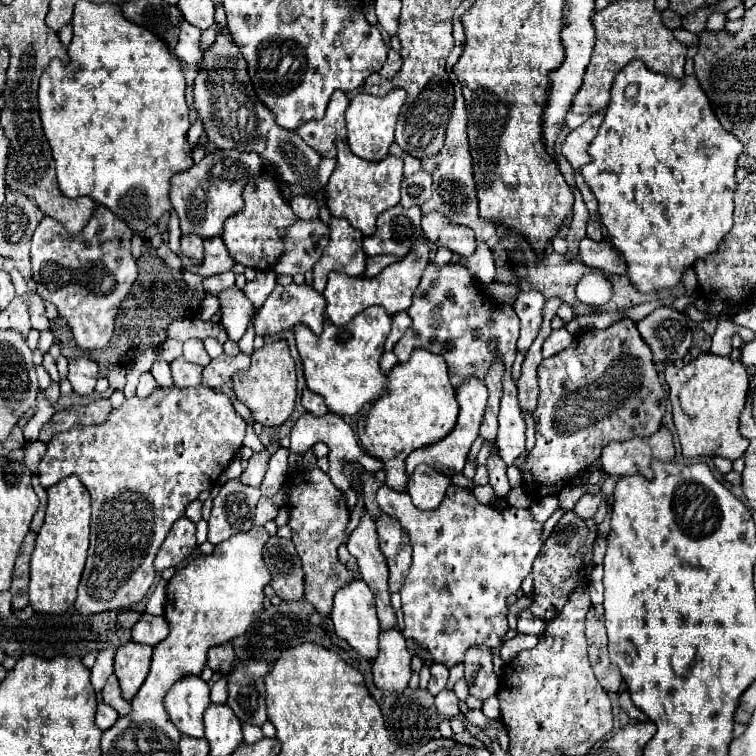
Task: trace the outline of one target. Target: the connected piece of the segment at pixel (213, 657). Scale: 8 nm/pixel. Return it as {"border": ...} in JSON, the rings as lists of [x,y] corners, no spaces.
{"border":[[[230,642],[214,646],[208,650],[208,666],[218,674],[230,672],[232,662],[234,662],[234,648]]]}

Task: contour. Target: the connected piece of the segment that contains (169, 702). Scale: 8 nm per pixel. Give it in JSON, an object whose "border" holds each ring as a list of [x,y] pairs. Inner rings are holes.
{"border":[[[182,676],[166,694],[164,708],[170,722],[188,736],[202,738],[202,714],[210,704],[210,688],[200,676]]]}

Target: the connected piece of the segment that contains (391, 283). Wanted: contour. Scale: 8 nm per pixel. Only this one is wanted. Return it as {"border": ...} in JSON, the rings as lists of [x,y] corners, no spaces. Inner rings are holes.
{"border":[[[418,244],[416,250],[408,252],[402,260],[390,264],[388,268],[384,268],[378,276],[374,278],[366,278],[366,276],[358,276],[358,278],[348,278],[346,274],[334,272],[328,276],[328,286],[324,290],[324,298],[326,298],[326,316],[334,326],[344,326],[348,324],[356,314],[360,314],[364,308],[368,306],[384,306],[386,312],[392,316],[396,312],[404,312],[410,308],[412,304],[412,294],[414,288],[418,286],[418,280],[422,278],[422,272],[428,264],[428,248]]]}

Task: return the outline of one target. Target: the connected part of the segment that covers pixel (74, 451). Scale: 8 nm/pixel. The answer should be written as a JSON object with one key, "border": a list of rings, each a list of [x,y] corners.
{"border":[[[170,386],[170,388],[156,388],[148,398],[130,398],[126,400],[118,410],[112,410],[108,420],[104,424],[92,424],[92,426],[74,426],[66,432],[60,432],[56,434],[50,442],[48,442],[48,450],[46,450],[46,456],[42,458],[40,462],[40,482],[44,488],[50,488],[52,484],[60,482],[62,478],[74,474],[80,478],[80,482],[88,488],[90,496],[92,496],[92,532],[90,532],[90,548],[88,548],[88,560],[86,560],[86,568],[84,568],[84,574],[82,574],[82,580],[80,580],[80,586],[78,586],[78,598],[76,598],[76,610],[84,616],[88,614],[100,614],[100,612],[106,612],[106,610],[126,610],[130,608],[132,604],[138,604],[148,588],[152,586],[154,582],[154,556],[160,548],[160,544],[164,542],[164,538],[168,536],[172,524],[184,516],[184,510],[186,506],[198,498],[198,494],[202,490],[210,490],[220,474],[228,468],[228,464],[232,462],[232,458],[238,454],[238,450],[242,448],[242,440],[244,440],[244,434],[246,434],[246,420],[234,410],[230,398],[222,392],[214,392],[212,388],[206,388],[206,386],[194,386],[194,388],[176,388],[176,386]]]}

